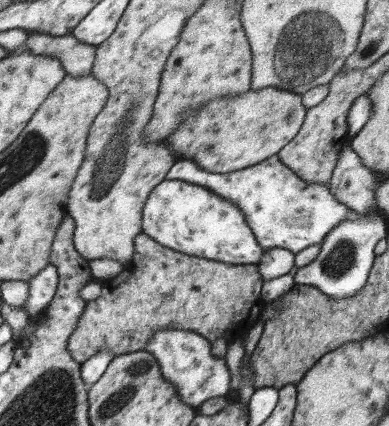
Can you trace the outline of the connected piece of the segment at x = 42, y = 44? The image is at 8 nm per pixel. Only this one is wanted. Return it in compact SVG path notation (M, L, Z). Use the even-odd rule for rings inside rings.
M28 31L24 50L35 55L57 57L67 75L76 77L92 74L96 47L79 42L72 34L54 37L39 31Z

